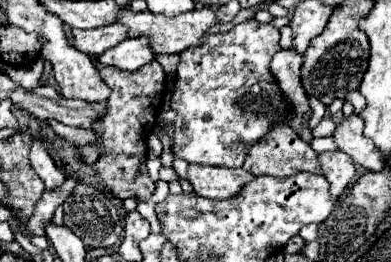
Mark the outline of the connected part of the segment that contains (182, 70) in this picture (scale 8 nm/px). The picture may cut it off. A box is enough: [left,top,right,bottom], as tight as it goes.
[170,21,290,167]

